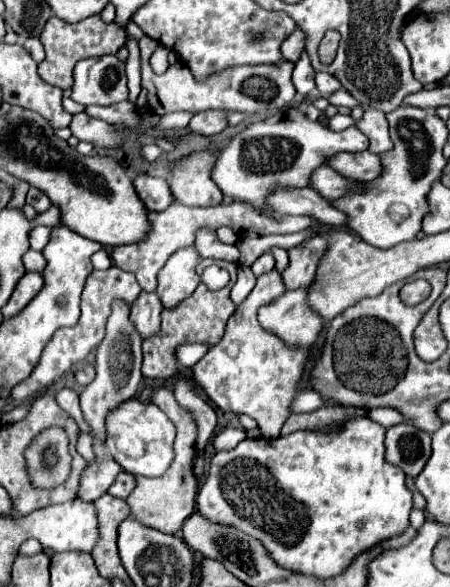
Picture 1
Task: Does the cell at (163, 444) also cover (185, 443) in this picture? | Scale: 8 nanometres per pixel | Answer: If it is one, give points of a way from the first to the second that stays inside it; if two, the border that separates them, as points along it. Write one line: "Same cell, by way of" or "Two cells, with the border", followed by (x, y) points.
Two cells, with the border (136, 476), (143, 476), (144, 478), (161, 477), (169, 469), (175, 458), (174, 442), (176, 439), (176, 427), (157, 405), (152, 404)

